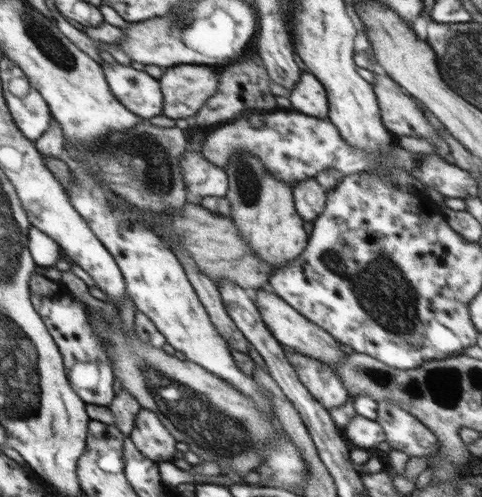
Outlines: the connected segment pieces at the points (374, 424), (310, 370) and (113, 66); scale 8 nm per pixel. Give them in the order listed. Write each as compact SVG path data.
M356 415L342 429L342 435L354 448L372 448L384 442L386 433L378 421Z
M298 353L291 354L289 362L301 383L324 408L336 408L348 400L348 390L342 379L327 363Z
M108 56L103 70L110 91L130 112L145 121L163 115L164 98L159 80L145 71L118 64Z

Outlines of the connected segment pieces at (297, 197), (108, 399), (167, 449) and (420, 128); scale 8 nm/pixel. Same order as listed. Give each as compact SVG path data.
M315 178L299 182L293 188L295 208L304 221L314 222L325 209L326 191Z
M35 270L29 280L29 291L33 307L42 317L48 333L58 345L63 356L63 367L68 380L70 380L72 390L85 403L108 407L116 395L112 390L115 376L111 360L105 353L102 341L94 333L91 318L87 313L88 307L67 290L59 288L59 284L56 284L52 279L36 273Z
M141 408L135 417L134 428L128 436L146 458L157 463L175 460L177 441L162 425L156 412Z
M386 74L375 75L373 90L378 100L383 126L390 132L401 136L411 136L435 144L435 152L441 157L448 156L450 146L441 139L438 130L429 124L424 111L416 106L416 99Z

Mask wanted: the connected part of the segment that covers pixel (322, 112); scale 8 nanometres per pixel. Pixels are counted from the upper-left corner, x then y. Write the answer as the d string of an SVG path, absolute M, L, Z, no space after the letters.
M301 72L300 81L290 94L292 109L301 114L328 120L329 106L326 90L316 76Z

